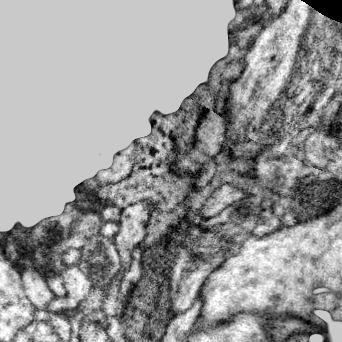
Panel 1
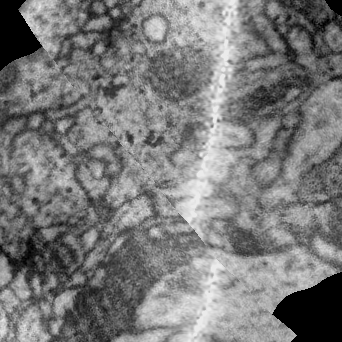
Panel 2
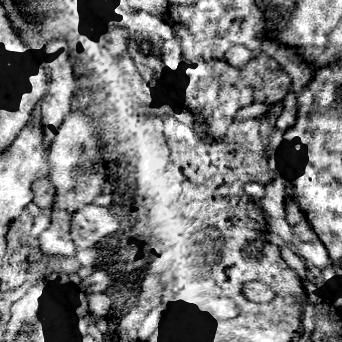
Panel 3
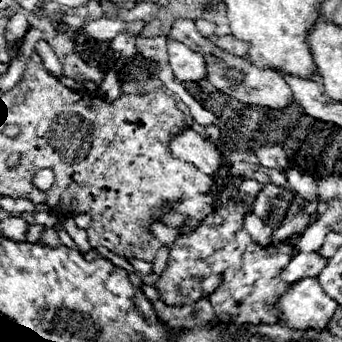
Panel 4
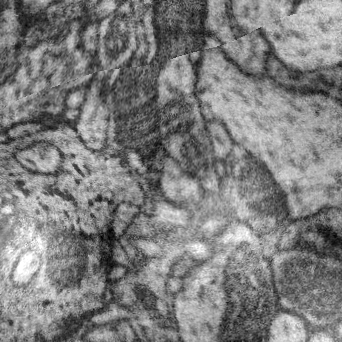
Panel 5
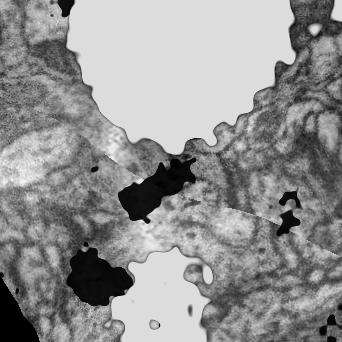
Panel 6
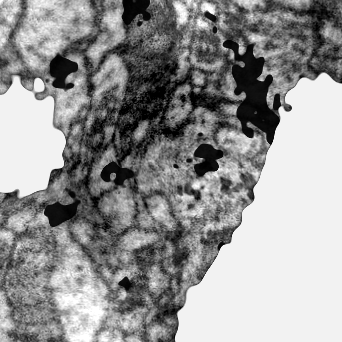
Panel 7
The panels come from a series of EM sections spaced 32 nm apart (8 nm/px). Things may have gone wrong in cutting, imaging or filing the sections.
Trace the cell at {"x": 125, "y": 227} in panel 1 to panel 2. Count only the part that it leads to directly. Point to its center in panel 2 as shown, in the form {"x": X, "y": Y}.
{"x": 128, "y": 216}

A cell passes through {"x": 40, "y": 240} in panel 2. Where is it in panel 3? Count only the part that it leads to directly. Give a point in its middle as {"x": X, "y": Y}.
{"x": 172, "y": 51}

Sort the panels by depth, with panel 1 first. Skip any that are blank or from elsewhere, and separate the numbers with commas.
1, 6, 5, 7, 2, 4, 3

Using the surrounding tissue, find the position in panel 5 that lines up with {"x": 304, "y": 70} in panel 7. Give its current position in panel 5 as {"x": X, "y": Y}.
{"x": 19, "y": 77}

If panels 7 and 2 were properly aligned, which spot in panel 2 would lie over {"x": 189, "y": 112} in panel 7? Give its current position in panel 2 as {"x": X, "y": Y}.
{"x": 118, "y": 209}

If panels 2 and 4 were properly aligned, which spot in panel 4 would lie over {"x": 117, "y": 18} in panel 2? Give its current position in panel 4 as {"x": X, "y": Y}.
{"x": 48, "y": 217}

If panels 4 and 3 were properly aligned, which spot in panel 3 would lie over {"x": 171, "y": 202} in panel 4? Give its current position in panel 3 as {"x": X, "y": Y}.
{"x": 196, "y": 137}

